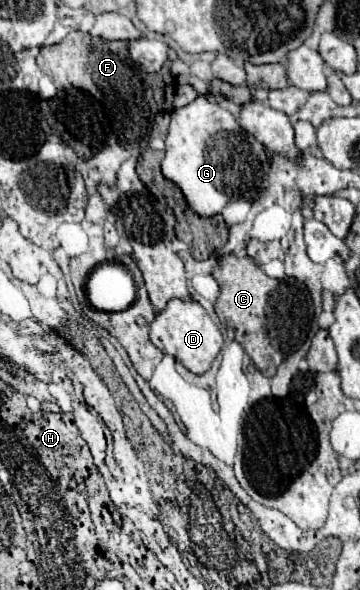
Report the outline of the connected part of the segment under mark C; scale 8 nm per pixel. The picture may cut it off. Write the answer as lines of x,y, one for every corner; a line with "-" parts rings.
226,254
222,258
218,258
218,266
214,268
214,278
220,284
220,296
214,304
216,314
220,318
222,324
232,326
234,328
234,338
238,344
242,344
242,348
246,350
246,354
252,358
254,366
264,374
264,376
274,376
276,368
282,364
285,356
282,356
280,350
274,350
270,346
270,339
266,329
266,304
270,293
276,290
279,281
268,278
262,268
258,268
254,264
252,258
238,258
234,254

